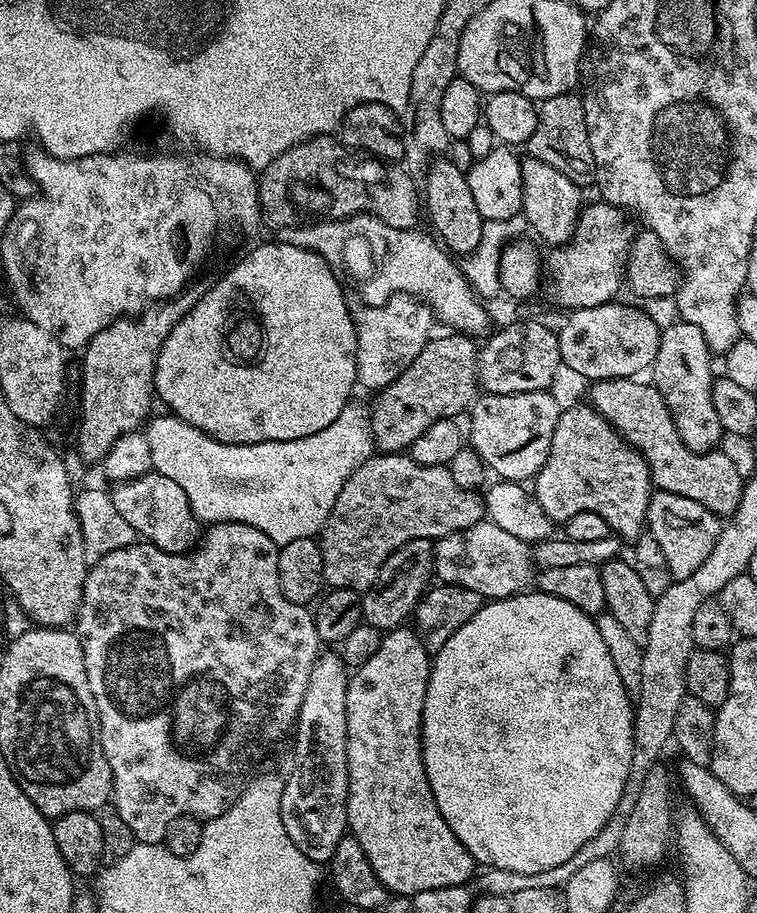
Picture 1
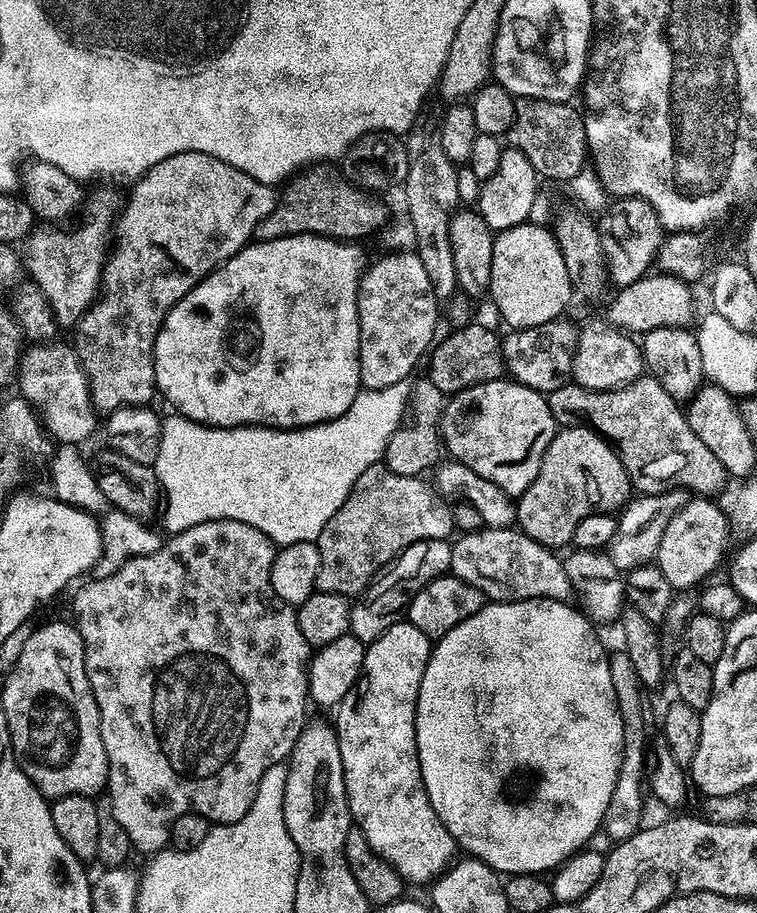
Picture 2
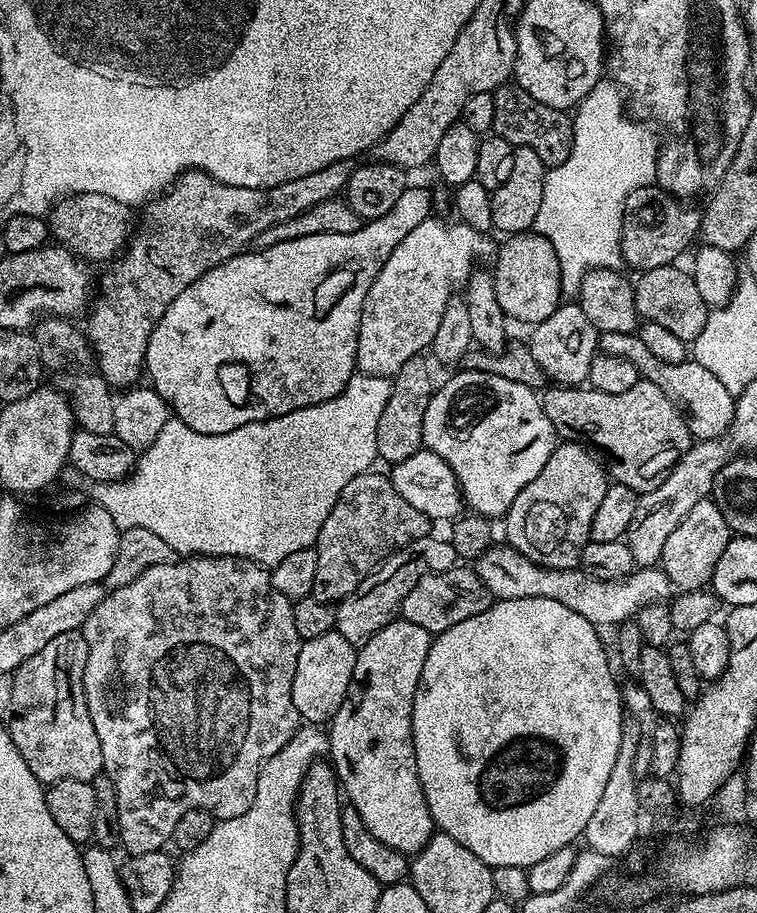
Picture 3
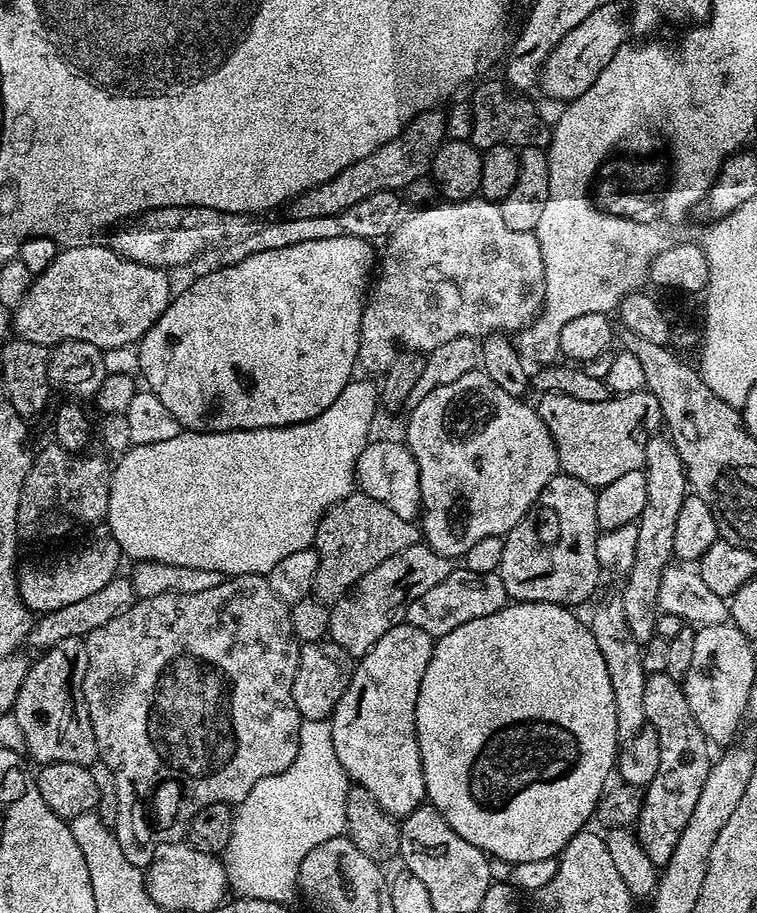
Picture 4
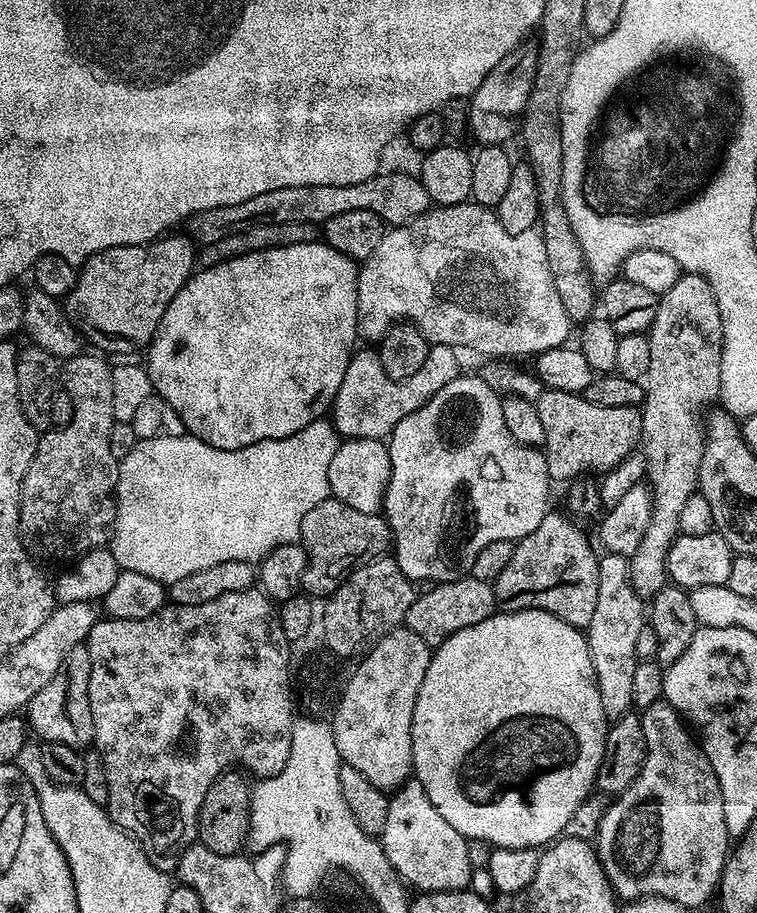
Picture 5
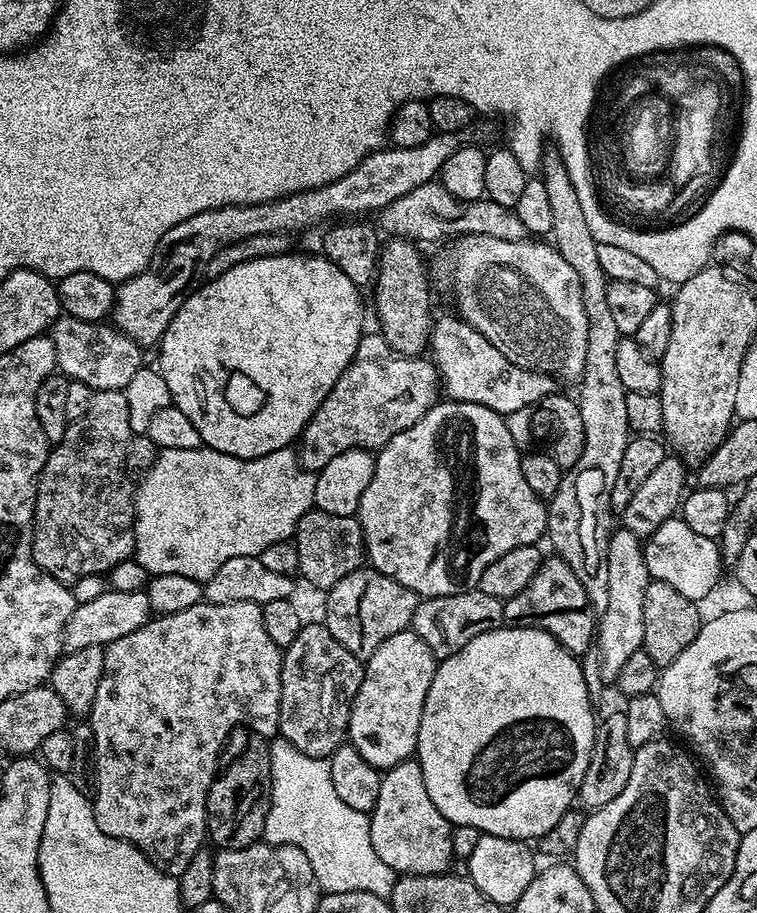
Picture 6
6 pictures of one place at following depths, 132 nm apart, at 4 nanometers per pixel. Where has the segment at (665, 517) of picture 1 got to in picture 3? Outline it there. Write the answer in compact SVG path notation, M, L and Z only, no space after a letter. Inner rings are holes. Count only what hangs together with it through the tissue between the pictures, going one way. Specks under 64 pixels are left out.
M709 498L698 502L678 526L666 538L666 546L662 546L659 567L670 578L673 589L680 592L692 592L696 588L704 588L714 574L714 566L718 566L718 558L722 558L722 550L726 550L730 539L730 529L724 522L722 510L716 501Z

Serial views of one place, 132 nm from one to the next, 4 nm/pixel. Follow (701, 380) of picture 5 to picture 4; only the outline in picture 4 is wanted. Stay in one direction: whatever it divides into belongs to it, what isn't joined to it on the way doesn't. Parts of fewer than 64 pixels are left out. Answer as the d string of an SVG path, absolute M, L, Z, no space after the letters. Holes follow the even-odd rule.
M652 434L644 441L644 477L646 478L646 510L638 521L638 550L634 550L634 566L626 574L624 593L619 593L622 611L630 625L630 634L641 646L656 635L656 618L660 615L658 586L662 586L662 574L674 557L674 526L678 522L678 510L682 510L684 497L689 495L688 474L682 458L674 450L671 440L660 434Z

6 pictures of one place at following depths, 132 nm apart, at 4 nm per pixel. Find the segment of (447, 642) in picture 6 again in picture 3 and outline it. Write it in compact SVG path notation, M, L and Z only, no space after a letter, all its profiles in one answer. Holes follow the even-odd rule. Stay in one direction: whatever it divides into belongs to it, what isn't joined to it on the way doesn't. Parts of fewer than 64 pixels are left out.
M457 566L445 572L429 572L422 577L414 590L406 594L400 607L400 616L414 622L414 626L422 626L422 630L439 634L450 630L450 626L458 626L458 622L466 622L466 618L474 618L474 614L482 614L482 610L492 603L494 597L486 582L482 582L471 567Z

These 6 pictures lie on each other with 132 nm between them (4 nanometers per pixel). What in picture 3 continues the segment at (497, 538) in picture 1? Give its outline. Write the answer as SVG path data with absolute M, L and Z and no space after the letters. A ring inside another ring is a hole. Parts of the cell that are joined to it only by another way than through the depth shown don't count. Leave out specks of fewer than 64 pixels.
M507 546L488 548L486 554L482 554L474 561L474 571L478 574L478 578L482 578L482 582L486 582L486 586L492 591L496 600L554 598L554 602L562 602L562 606L574 610L574 614L582 614L582 618L586 618L591 624L597 626L603 626L603 624L619 626L631 621L648 604L663 604L671 601L674 596L670 578L659 566L636 568L629 576L624 576L621 580L603 580L575 568L544 568L541 564L536 564L530 558L523 556L518 549Z

